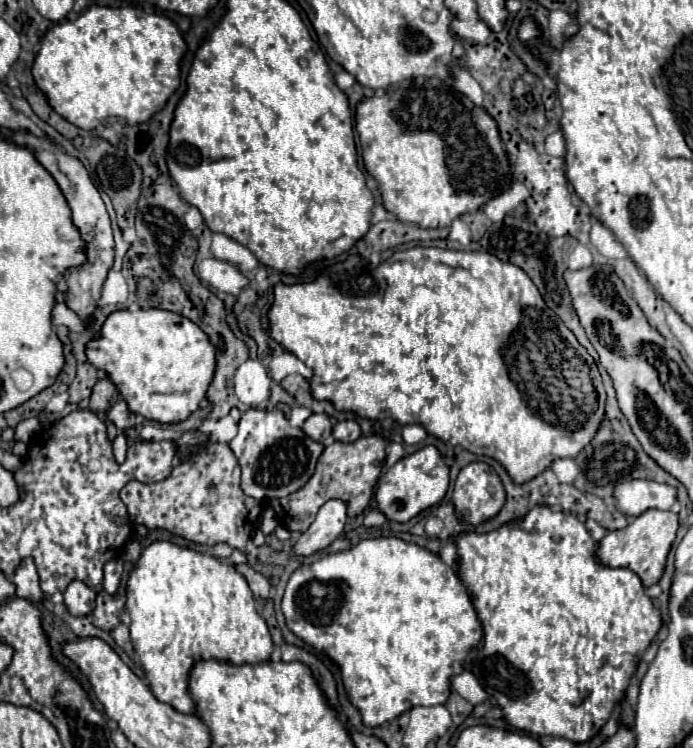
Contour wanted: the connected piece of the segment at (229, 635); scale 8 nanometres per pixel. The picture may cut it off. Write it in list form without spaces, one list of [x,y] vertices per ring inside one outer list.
[[[156,540],[142,550],[126,582],[126,612],[132,620],[130,638],[142,668],[146,666],[150,690],[160,702],[166,702],[184,714],[194,714],[194,702],[188,692],[188,674],[194,662],[218,658],[232,664],[256,664],[266,662],[274,648],[268,626],[256,610],[256,600],[248,582],[236,572],[234,564],[190,548],[180,548],[172,542]]]

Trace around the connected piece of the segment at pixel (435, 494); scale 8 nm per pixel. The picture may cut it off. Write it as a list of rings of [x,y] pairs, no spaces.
[[[424,446],[404,458],[400,458],[392,468],[388,468],[382,478],[378,480],[376,488],[376,500],[378,500],[378,510],[388,518],[396,522],[408,522],[422,510],[438,504],[446,490],[448,490],[448,466],[444,464],[440,452],[436,446]]]

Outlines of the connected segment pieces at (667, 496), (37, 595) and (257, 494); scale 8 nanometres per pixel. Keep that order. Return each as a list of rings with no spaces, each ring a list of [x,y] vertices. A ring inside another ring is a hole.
[[[628,480],[614,488],[616,506],[628,518],[636,518],[650,508],[670,510],[676,502],[676,490],[652,480]]]
[[[30,558],[22,560],[22,564],[18,566],[18,570],[12,576],[12,582],[16,584],[16,596],[32,600],[32,602],[42,600],[42,590],[38,584],[38,572],[36,572],[34,560]]]
[[[250,408],[242,414],[238,422],[238,434],[230,440],[230,448],[242,468],[242,490],[246,496],[264,500],[264,498],[284,498],[300,490],[310,476],[324,446],[308,438],[300,428],[288,424],[286,416],[280,410],[256,410]]]

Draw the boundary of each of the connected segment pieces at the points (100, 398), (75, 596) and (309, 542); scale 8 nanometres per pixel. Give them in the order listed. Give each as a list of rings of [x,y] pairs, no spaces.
[[[102,378],[94,384],[92,388],[92,396],[90,396],[90,410],[96,414],[104,414],[114,402],[118,400],[118,390],[116,386],[108,380]]]
[[[74,580],[64,592],[64,604],[72,616],[88,616],[94,610],[96,592],[88,588],[84,582]]]
[[[328,500],[320,510],[312,526],[298,538],[298,542],[292,546],[296,554],[310,556],[318,550],[328,548],[344,530],[348,520],[346,514],[346,502],[342,500]]]

